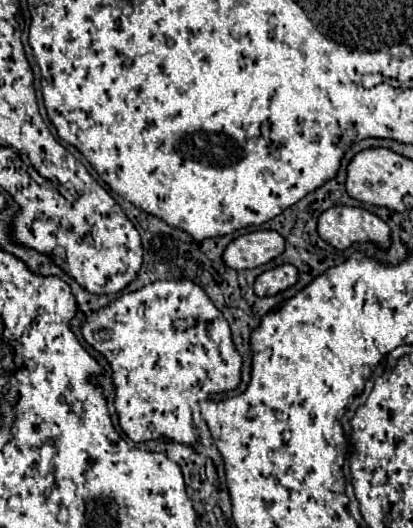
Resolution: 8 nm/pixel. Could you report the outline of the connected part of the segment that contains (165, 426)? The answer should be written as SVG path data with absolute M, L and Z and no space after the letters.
M158 280L136 292L124 294L100 312L88 316L82 326L82 336L94 350L104 354L112 366L112 382L116 386L114 406L129 444L164 436L172 442L192 444L196 450L202 450L198 432L192 424L190 404L194 399L206 400L214 392L234 390L240 384L242 358L232 344L226 318L198 284L190 280Z

